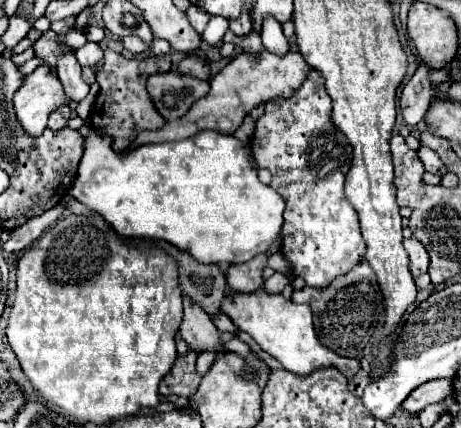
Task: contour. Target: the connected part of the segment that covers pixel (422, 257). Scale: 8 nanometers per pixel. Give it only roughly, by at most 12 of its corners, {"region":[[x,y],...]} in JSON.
{"region":[[404,239],[410,273],[428,271],[428,253],[418,239]]}

